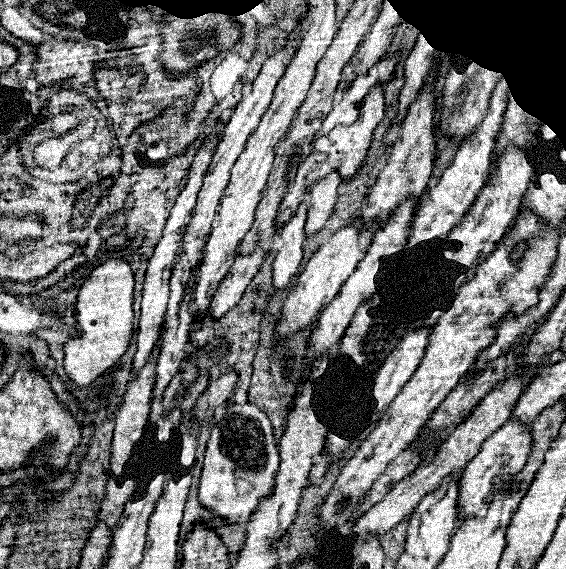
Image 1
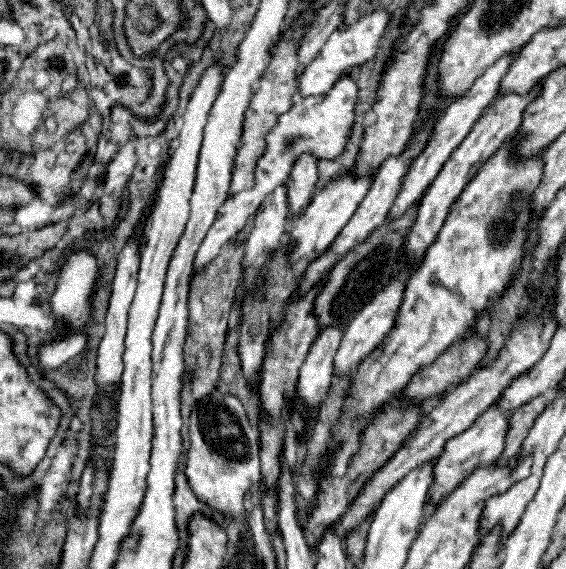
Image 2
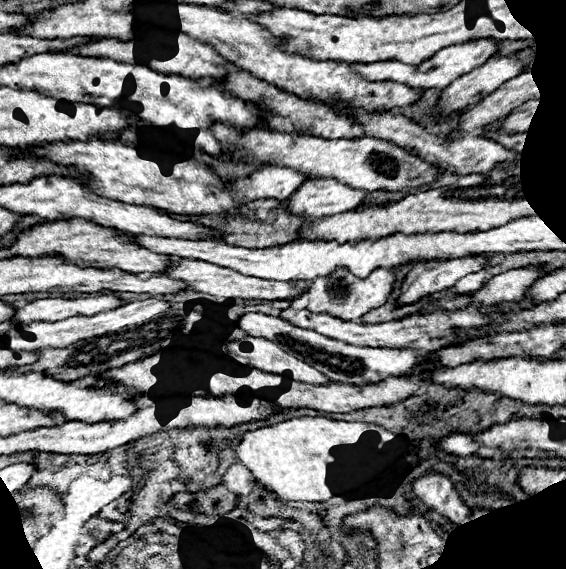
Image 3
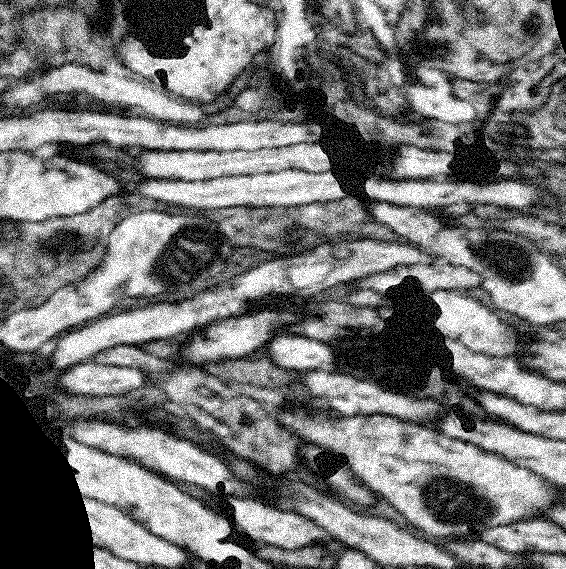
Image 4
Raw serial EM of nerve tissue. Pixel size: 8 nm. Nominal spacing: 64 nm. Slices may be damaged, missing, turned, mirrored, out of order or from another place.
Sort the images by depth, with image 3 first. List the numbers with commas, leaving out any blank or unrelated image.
3, 1, 2, 4

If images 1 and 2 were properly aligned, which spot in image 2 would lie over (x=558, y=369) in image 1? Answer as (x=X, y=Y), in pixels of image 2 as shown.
(x=531, y=374)

